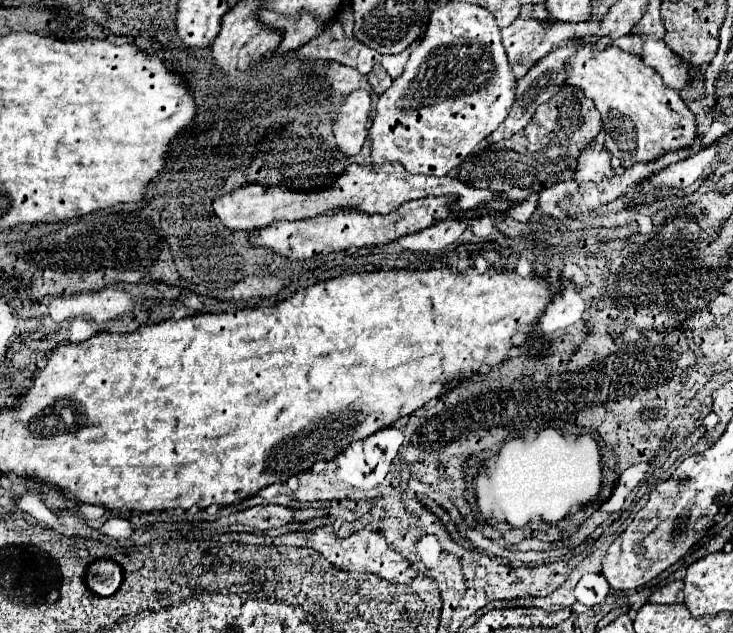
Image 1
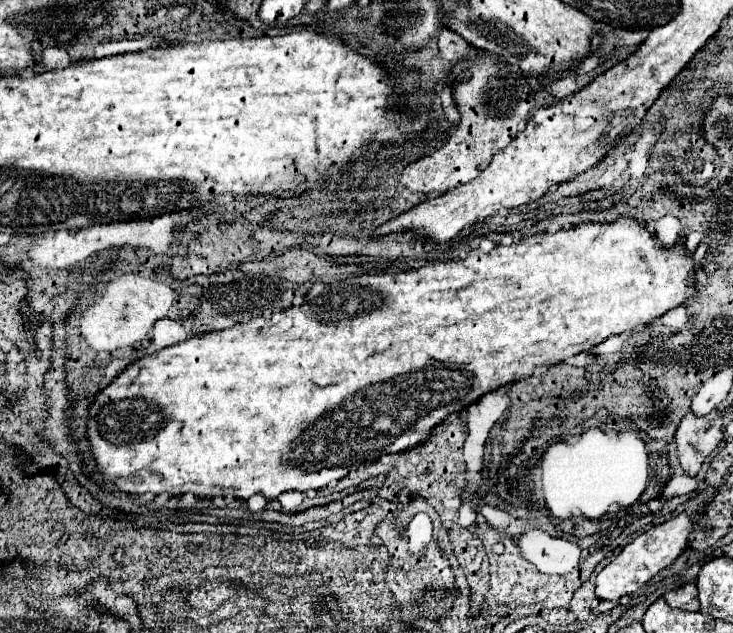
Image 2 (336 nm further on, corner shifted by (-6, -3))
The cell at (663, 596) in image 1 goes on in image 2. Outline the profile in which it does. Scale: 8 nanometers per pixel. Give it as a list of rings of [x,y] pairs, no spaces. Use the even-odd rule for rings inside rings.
[[[686,583],[674,591],[668,591],[664,595],[666,603],[676,609],[686,609],[686,611],[698,611],[698,591],[694,583]]]

